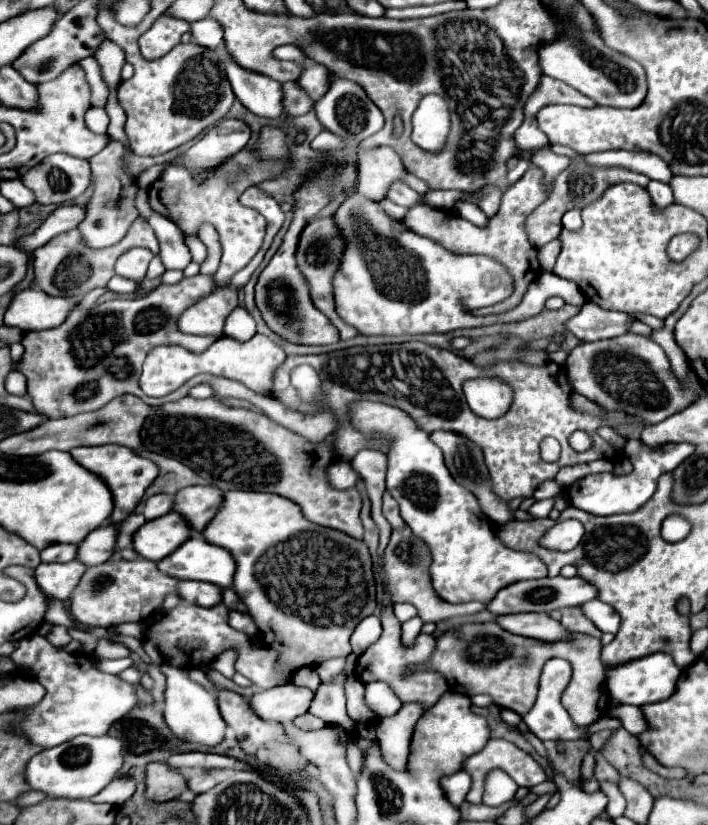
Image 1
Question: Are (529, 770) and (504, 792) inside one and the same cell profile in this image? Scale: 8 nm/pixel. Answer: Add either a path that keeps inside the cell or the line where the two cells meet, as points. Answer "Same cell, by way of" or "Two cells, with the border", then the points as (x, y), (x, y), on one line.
Two cells, with the border (482, 803), (485, 781), (487, 775), (492, 770), (503, 770), (510, 778), (514, 779), (514, 782), (519, 787)

